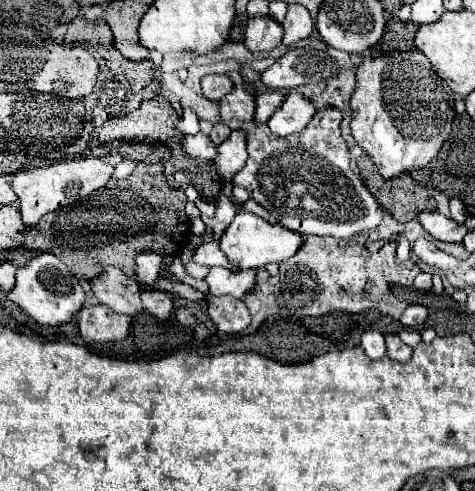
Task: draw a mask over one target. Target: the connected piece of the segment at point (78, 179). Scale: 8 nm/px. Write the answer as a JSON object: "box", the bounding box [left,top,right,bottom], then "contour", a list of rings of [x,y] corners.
{"box":[11,157,135,225],"contour":[[[85,157],[85,159],[71,159],[71,161],[61,161],[61,163],[53,163],[47,167],[31,167],[31,169],[21,169],[17,173],[13,173],[11,179],[11,187],[15,191],[15,195],[19,197],[19,209],[21,209],[21,219],[23,223],[35,225],[43,215],[51,213],[51,211],[59,211],[61,207],[73,205],[81,199],[87,199],[89,195],[103,195],[103,189],[107,187],[107,183],[111,183],[112,177],[116,180],[127,179],[135,169],[135,163],[129,159],[123,159],[113,172],[113,165],[105,163],[103,159],[97,157]]]}

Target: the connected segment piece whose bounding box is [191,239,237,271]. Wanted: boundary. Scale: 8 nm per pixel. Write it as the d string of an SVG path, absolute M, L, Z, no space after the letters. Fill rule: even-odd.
M213 239L211 243L207 243L207 245L201 245L201 247L195 251L195 255L191 257L191 261L197 263L197 265L205 265L205 267L223 265L223 267L227 267L227 269L231 269L231 271L237 271L235 267L231 267L231 263L227 263L227 259L225 259L225 255L219 251L215 239Z

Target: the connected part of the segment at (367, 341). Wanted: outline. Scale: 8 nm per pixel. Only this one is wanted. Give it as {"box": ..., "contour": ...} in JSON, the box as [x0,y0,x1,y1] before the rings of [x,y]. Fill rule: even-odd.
{"box":[361,331,387,361],"contour":[[[365,331],[361,337],[361,347],[365,349],[367,357],[377,361],[387,357],[387,345],[385,345],[385,337],[379,331]]]}

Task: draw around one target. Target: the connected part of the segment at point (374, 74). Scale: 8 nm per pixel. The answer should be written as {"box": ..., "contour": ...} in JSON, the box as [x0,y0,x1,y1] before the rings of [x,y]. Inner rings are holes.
{"box":[351,51,459,179],"contour":[[[391,51],[373,59],[363,59],[355,69],[355,91],[351,95],[351,133],[357,145],[373,159],[383,179],[397,177],[403,171],[427,165],[443,147],[459,115],[454,109],[455,95],[447,83],[433,71],[429,59],[417,51]]]}

